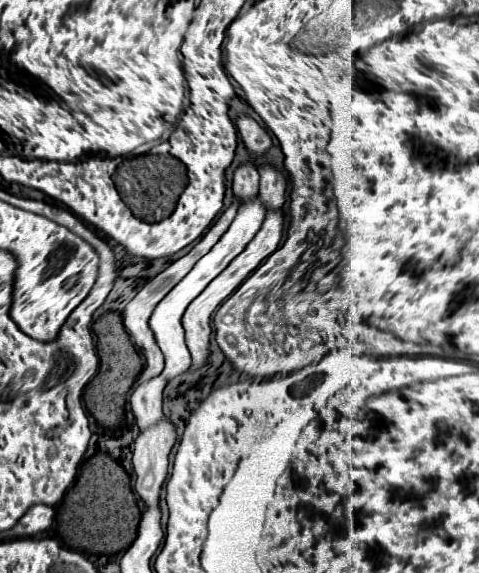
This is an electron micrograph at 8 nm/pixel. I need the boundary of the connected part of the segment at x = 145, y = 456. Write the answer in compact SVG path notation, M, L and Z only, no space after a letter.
M164 416L160 422L156 422L150 430L142 432L136 442L134 442L134 472L136 472L136 484L134 484L134 490L138 492L138 496L142 498L142 502L146 504L158 504L158 496L160 496L160 488L168 476L168 458L170 458L170 452L176 444L176 426L174 422Z

